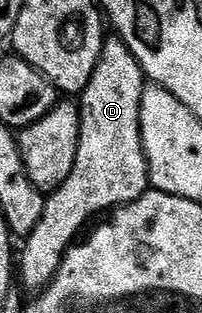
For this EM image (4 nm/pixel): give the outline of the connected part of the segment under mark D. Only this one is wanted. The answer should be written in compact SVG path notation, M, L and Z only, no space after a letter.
M117 36L108 37L101 48L97 68L93 68L93 76L81 95L81 132L77 144L77 160L73 160L73 172L69 172L69 180L65 180L65 184L61 184L59 189L44 201L41 220L37 228L33 228L33 232L26 235L24 241L27 243L23 246L23 263L20 266L18 263L17 266L17 278L24 291L46 290L47 285L55 279L59 265L67 255L67 249L80 237L79 229L94 214L102 215L118 207L128 206L133 200L147 193L147 157L141 140L141 96L144 85L145 75L137 56L133 56L133 52L129 52L127 45Z

